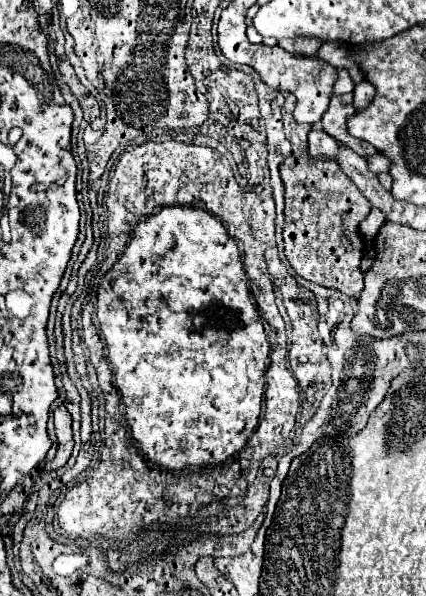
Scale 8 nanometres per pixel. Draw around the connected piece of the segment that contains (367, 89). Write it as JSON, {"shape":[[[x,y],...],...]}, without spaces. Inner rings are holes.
{"shape":[[[366,79],[354,87],[354,107],[360,111],[360,109],[366,109],[370,105],[370,101],[374,99],[376,95],[376,89],[372,83],[368,83]]]}

